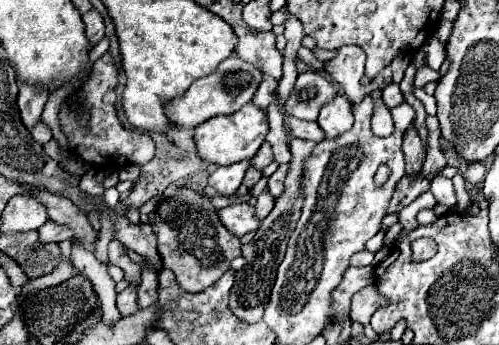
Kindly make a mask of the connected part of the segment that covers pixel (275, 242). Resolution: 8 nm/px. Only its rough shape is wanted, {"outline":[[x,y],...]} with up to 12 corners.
{"outline":[[288,136],[284,192],[242,246],[230,310],[260,322],[300,218],[304,160],[316,144]]}

